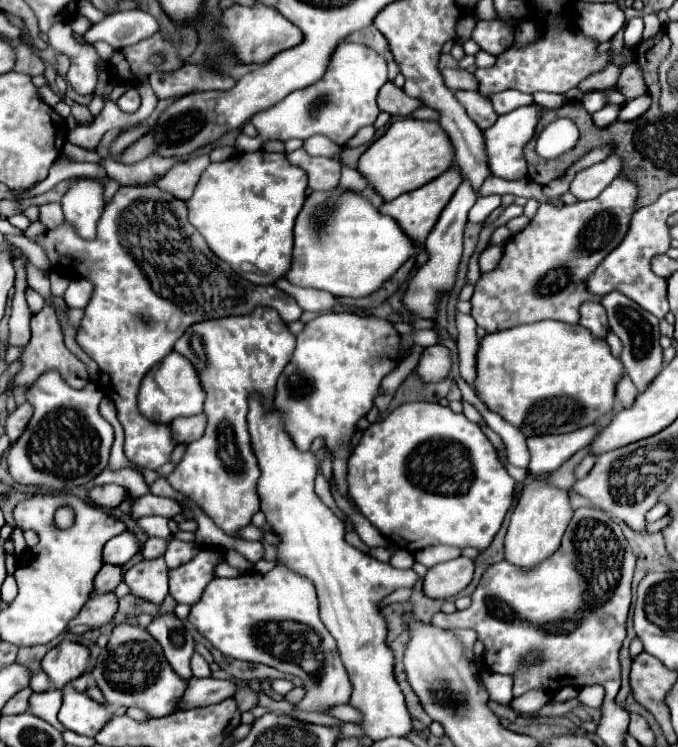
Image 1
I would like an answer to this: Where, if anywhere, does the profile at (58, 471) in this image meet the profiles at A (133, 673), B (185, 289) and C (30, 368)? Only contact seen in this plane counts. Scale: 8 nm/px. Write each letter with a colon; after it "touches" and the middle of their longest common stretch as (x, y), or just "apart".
A: apart
B: touches (100, 388)
C: touches (63, 379)

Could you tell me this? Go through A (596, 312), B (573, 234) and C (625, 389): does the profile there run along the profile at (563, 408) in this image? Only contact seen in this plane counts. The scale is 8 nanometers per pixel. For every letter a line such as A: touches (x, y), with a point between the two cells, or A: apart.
A: touches (590, 331)
B: touches (533, 322)
C: touches (615, 388)

